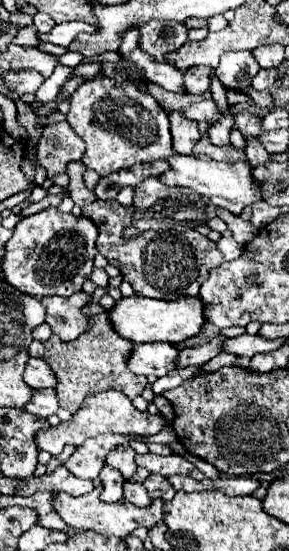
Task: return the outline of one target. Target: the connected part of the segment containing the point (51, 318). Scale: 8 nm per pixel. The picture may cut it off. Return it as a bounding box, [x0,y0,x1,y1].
[42,291,90,341]

